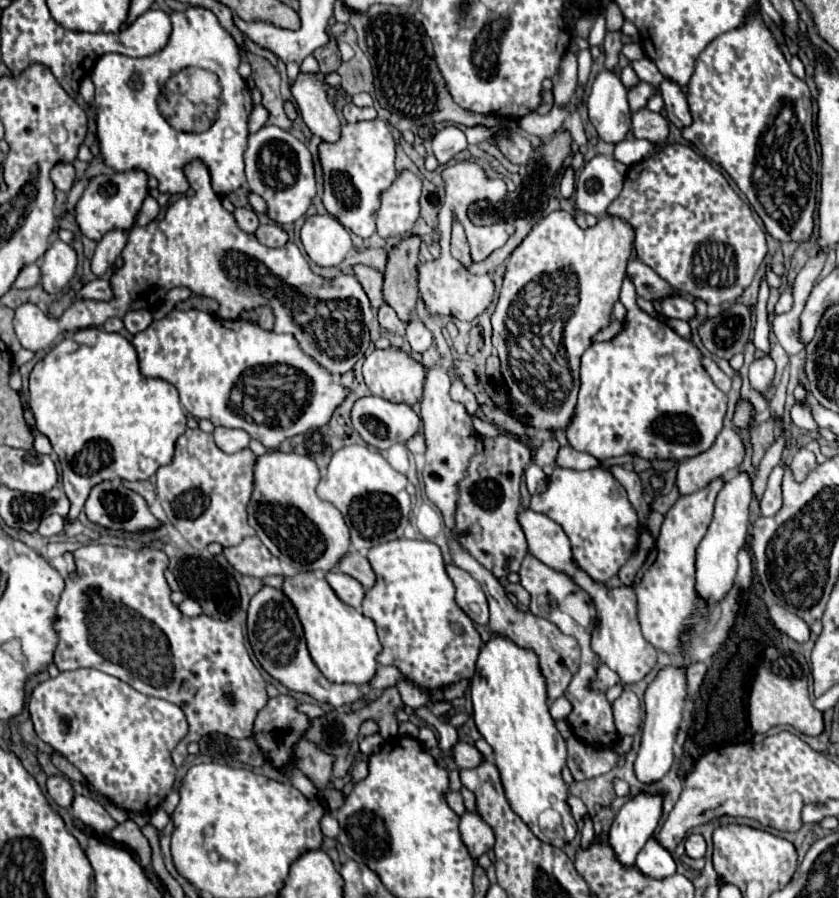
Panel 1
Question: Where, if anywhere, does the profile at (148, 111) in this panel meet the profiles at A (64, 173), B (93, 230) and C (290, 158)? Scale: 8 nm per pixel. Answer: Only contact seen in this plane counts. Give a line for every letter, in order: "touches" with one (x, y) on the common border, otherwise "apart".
A: apart
B: touches (134, 168)
C: touches (244, 160)

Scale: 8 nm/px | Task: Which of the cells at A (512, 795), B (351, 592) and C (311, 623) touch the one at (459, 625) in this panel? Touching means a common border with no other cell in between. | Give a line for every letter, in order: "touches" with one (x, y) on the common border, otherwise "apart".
A: touches (476, 662)
B: touches (363, 599)
C: touches (377, 635)

